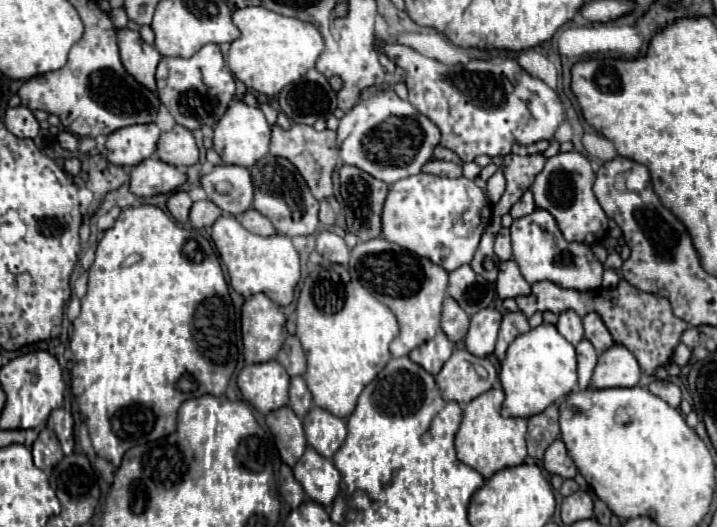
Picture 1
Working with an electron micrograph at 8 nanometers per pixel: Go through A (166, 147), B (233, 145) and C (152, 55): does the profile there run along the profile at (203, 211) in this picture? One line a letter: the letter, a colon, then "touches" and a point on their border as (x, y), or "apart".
A: apart
B: apart
C: apart

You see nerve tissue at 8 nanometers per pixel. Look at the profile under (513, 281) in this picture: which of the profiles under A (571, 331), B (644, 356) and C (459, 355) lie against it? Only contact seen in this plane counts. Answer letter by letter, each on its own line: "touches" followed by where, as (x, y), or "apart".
A: apart
B: touches (524, 294)
C: apart

